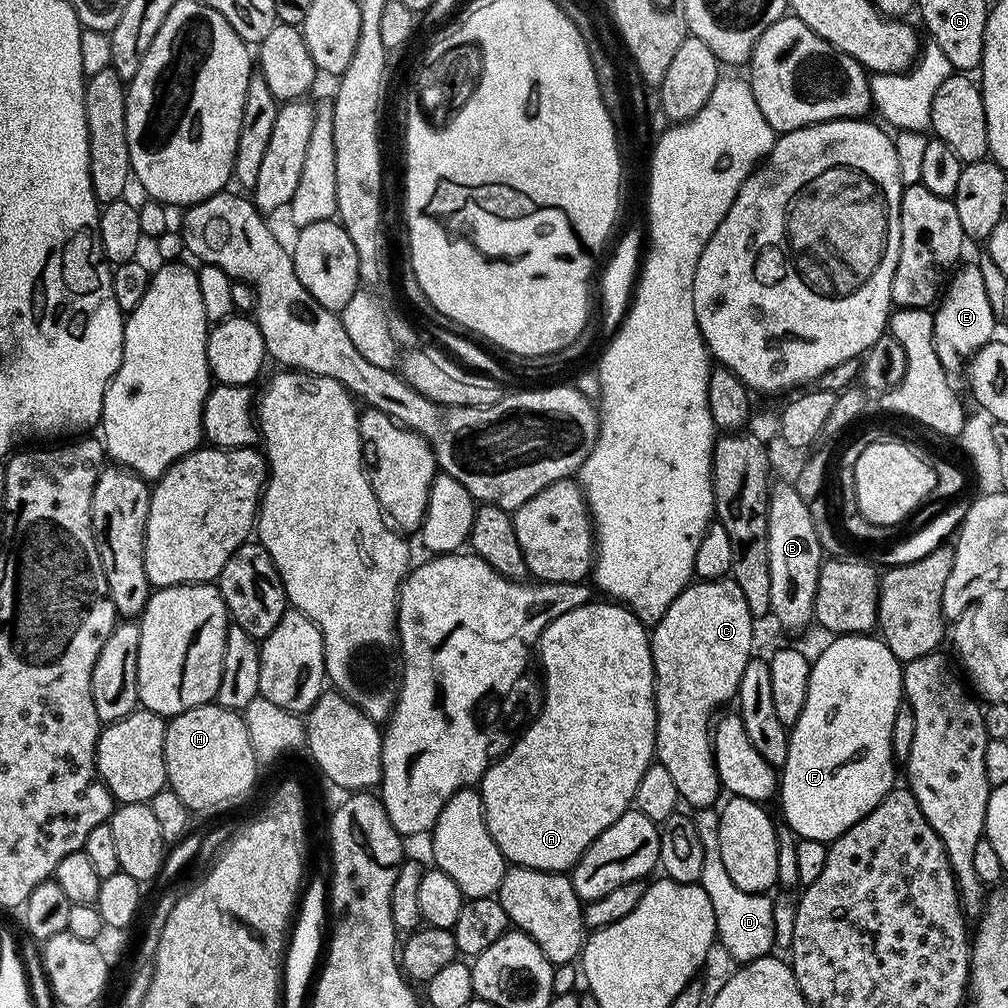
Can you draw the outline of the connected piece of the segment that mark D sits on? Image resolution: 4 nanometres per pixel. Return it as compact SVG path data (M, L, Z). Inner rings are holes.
M713 807L700 808L693 813L692 817L702 841L703 850L702 874L698 883L710 898L710 904L714 909L719 945L723 945L729 956L738 964L756 961L760 957L769 955L775 947L773 899L765 893L739 890L738 886L731 881L730 874L723 865L721 842L718 838L719 811Z

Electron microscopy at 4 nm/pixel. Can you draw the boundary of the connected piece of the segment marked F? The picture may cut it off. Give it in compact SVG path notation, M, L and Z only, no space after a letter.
M865 634L862 636L838 636L829 639L829 641L829 644L821 650L820 657L815 657L812 660L812 673L808 679L806 706L802 706L802 714L798 718L798 722L791 725L788 737L788 757L784 763L782 775L778 780L778 801L780 800L780 808L784 811L783 823L789 826L801 840L819 840L823 842L837 840L842 833L850 830L850 826L854 826L862 818L866 818L866 814L870 814L870 810L874 810L874 806L878 806L887 798L888 793L892 791L897 783L896 767L898 767L898 764L893 759L891 738L894 718L898 714L898 708L904 696L904 674L901 661L894 658L894 654L886 647L883 639L872 634Z

